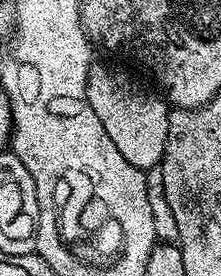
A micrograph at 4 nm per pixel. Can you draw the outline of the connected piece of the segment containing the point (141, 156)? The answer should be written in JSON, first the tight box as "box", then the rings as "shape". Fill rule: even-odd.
{"box":[87,71,169,169],"shape":[[[107,71],[87,76],[87,100],[89,105],[93,105],[93,113],[97,113],[97,121],[105,125],[105,133],[109,133],[109,141],[117,145],[121,157],[125,157],[129,165],[140,169],[158,168],[163,162],[169,129],[169,107],[160,96],[159,99],[150,95],[145,88],[126,83]]]}

